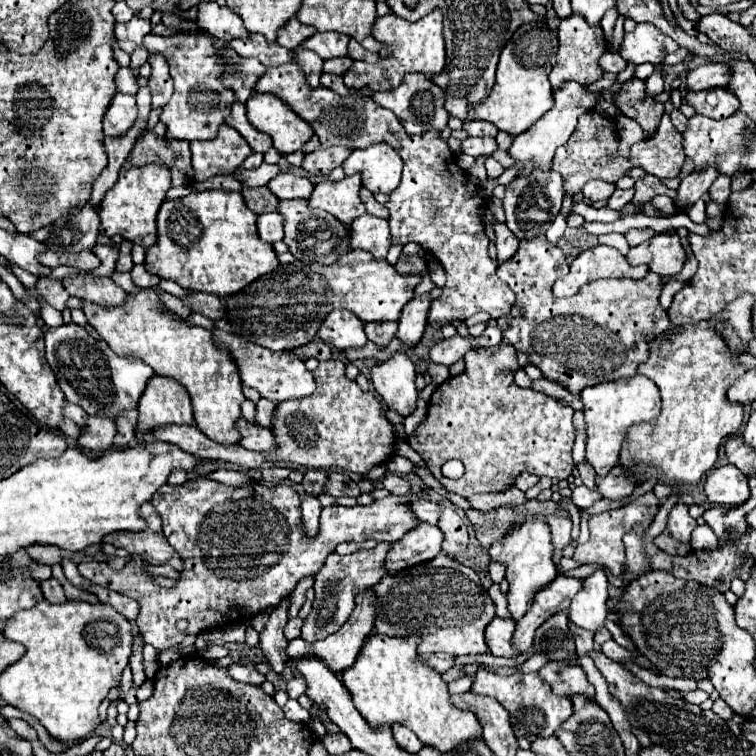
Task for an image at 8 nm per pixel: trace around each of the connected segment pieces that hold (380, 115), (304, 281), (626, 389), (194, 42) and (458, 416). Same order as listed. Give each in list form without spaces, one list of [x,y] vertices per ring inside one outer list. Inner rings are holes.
[[[287,63],[287,65],[267,69],[267,73],[257,81],[255,91],[277,95],[291,111],[295,111],[303,121],[307,121],[311,125],[313,133],[319,137],[321,149],[327,149],[327,147],[333,147],[333,145],[341,145],[341,147],[349,147],[349,149],[365,149],[365,147],[375,145],[375,143],[387,143],[401,155],[401,159],[405,163],[403,179],[401,179],[399,187],[389,197],[425,197],[425,201],[387,201],[385,207],[391,213],[389,215],[389,227],[391,227],[393,243],[405,245],[409,241],[415,241],[425,251],[429,251],[433,257],[437,257],[439,263],[445,269],[447,285],[441,291],[441,305],[431,305],[431,311],[429,311],[429,325],[431,327],[443,327],[443,325],[449,325],[449,323],[455,323],[455,321],[465,321],[467,317],[471,317],[479,311],[489,313],[493,319],[499,319],[505,313],[509,313],[509,309],[513,307],[515,295],[505,285],[505,281],[501,281],[495,273],[497,265],[489,257],[489,239],[485,237],[483,221],[479,219],[479,211],[483,207],[487,207],[489,199],[481,193],[479,185],[475,185],[469,179],[469,175],[457,165],[457,161],[455,161],[457,157],[451,153],[447,141],[441,139],[439,129],[429,129],[421,135],[407,135],[405,129],[401,127],[401,123],[397,123],[395,113],[377,105],[371,99],[371,95],[363,95],[363,93],[357,91],[357,93],[343,97],[343,95],[337,95],[337,93],[333,93],[331,89],[325,89],[325,87],[311,89],[305,81],[305,75],[301,73],[301,69],[295,63]]]
[[[353,249],[347,255],[339,257],[333,265],[279,265],[275,271],[259,277],[249,287],[245,287],[241,293],[231,295],[225,299],[227,305],[227,321],[233,325],[237,333],[241,333],[243,339],[257,343],[261,347],[267,347],[271,351],[293,351],[301,345],[307,345],[317,335],[317,329],[321,327],[321,321],[333,311],[333,309],[347,309],[355,313],[361,321],[397,321],[401,315],[401,309],[405,303],[413,299],[415,287],[421,283],[421,275],[401,275],[393,265],[389,265],[385,259],[375,259],[371,253]]]
[[[643,375],[583,389],[581,401],[587,421],[587,461],[593,465],[597,475],[609,473],[619,463],[619,451],[623,447],[627,427],[649,421],[649,417],[657,417],[659,413],[659,389]]]
[[[203,31],[195,33],[179,33],[173,37],[161,37],[149,33],[143,41],[149,53],[163,55],[167,59],[171,77],[175,81],[175,91],[171,101],[163,107],[161,123],[167,125],[169,139],[215,139],[219,125],[231,113],[231,105],[235,103],[235,95],[231,89],[221,85],[223,69],[221,69],[221,47],[227,47],[225,41],[219,41]]]
[[[501,343],[489,349],[469,351],[465,357],[467,369],[465,373],[447,379],[443,385],[435,389],[429,401],[429,409],[425,419],[417,425],[417,429],[409,437],[409,445],[423,457],[425,465],[433,473],[433,477],[447,487],[447,491],[457,493],[461,497],[471,497],[475,493],[499,493],[509,489],[515,483],[515,477],[523,471],[533,473],[537,477],[549,479],[567,479],[573,473],[571,449],[575,443],[575,427],[573,427],[573,409],[569,405],[559,403],[553,397],[537,393],[533,389],[521,389],[515,385],[513,375],[519,369],[517,351],[513,345]],[[449,459],[459,459],[465,465],[463,479],[451,481],[443,477],[441,467]]]

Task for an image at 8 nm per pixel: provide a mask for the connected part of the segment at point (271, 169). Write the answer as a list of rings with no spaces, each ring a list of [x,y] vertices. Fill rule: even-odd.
[[[261,163],[261,167],[259,169],[253,169],[253,171],[239,169],[241,181],[245,181],[247,185],[253,185],[253,187],[267,185],[277,173],[279,173],[279,165],[269,165],[269,163]]]

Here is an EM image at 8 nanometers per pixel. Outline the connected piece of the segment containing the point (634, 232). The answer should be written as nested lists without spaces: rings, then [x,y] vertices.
[[[651,228],[645,229],[631,229],[631,231],[627,231],[625,233],[625,237],[627,237],[627,243],[631,245],[631,247],[637,247],[637,245],[641,245],[643,241],[646,241],[655,235],[655,231]]]

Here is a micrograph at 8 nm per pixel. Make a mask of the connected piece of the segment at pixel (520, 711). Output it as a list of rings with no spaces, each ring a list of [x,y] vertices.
[[[477,671],[471,691],[477,695],[487,695],[497,699],[509,711],[513,721],[513,731],[517,733],[517,737],[525,737],[529,741],[537,737],[551,737],[557,731],[557,727],[571,717],[573,711],[571,699],[557,697],[537,673],[497,675],[489,671]]]

